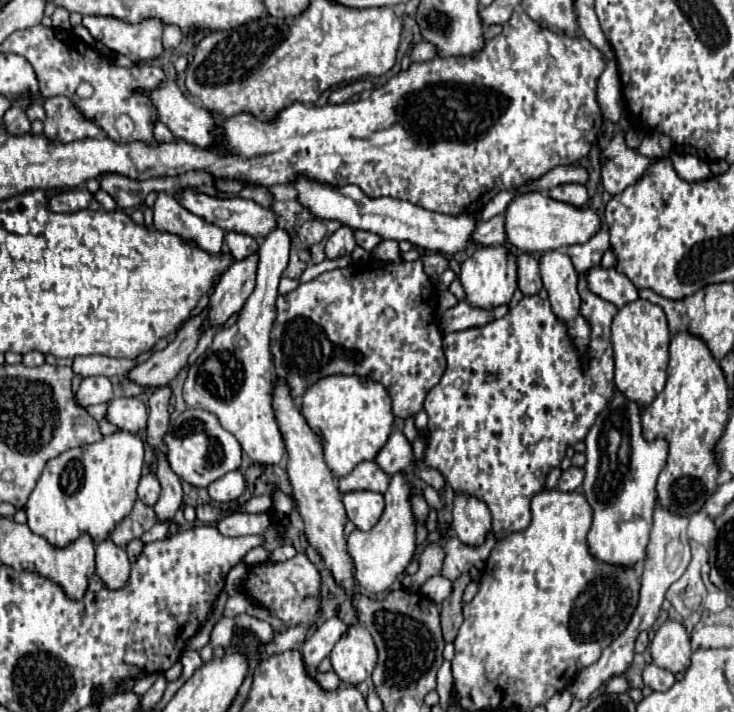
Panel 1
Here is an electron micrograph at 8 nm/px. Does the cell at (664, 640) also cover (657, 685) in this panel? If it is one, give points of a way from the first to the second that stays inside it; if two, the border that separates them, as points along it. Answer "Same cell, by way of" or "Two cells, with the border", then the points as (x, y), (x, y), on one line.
Two cells, with the border (650, 661), (656, 664), (656, 666), (664, 668), (664, 670), (669, 670), (670, 672), (672, 672), (672, 674), (675, 675)

